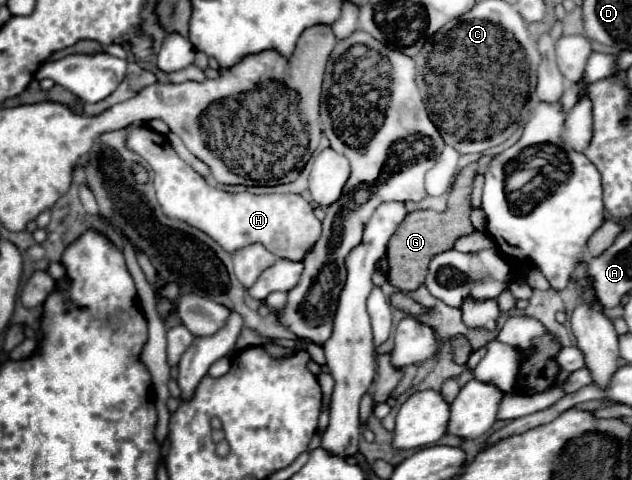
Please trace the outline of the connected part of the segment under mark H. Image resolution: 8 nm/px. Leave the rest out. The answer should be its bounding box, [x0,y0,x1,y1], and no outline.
[127,125,321,261]

